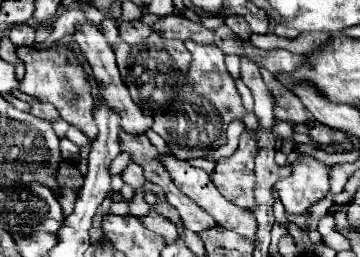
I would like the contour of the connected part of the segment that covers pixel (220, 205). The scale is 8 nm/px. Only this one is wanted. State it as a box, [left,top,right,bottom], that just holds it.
[158,154,256,240]

